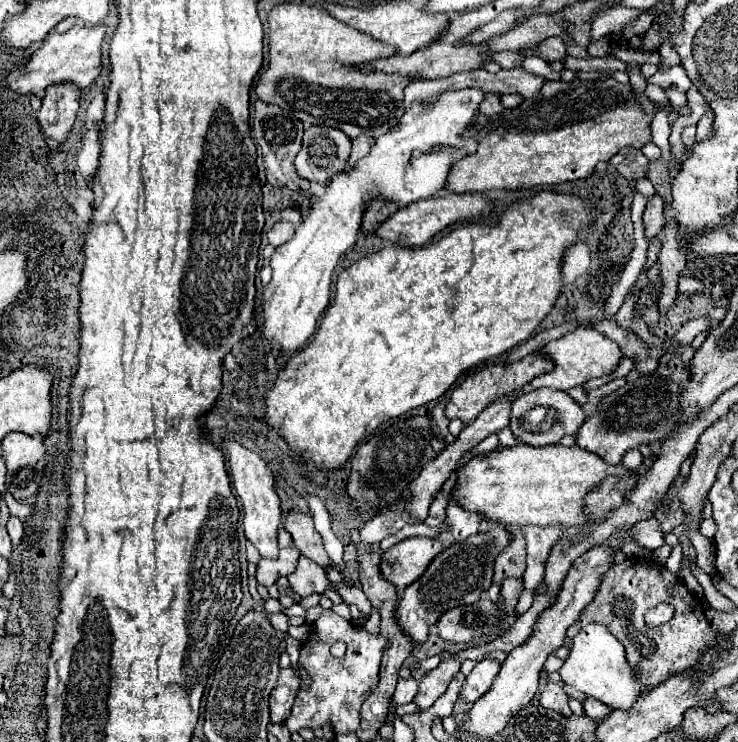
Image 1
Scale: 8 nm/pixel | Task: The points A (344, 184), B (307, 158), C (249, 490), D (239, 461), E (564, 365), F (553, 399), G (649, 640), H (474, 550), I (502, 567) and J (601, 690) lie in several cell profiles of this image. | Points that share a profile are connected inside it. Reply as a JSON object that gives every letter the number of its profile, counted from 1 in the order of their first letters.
{"A":1,"B":2,"C":3,"D":3,"E":4,"F":5,"G":6,"H":7,"I":8,"J":9}

